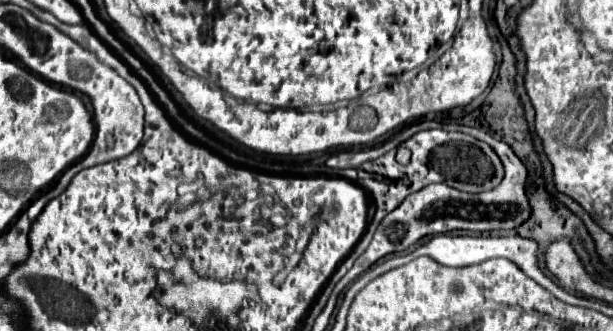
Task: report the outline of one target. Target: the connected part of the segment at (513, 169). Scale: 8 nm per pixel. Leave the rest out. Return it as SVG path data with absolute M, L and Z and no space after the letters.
M456 125L456 131L468 133L476 139L488 143L498 153L498 157L502 159L502 163L506 167L506 179L500 183L500 187L496 187L494 191L486 191L486 193L462 193L462 191L456 191L448 185L428 185L428 187L420 189L418 193L408 195L394 211L390 211L382 219L382 223L378 225L378 229L374 233L370 247L366 249L364 255L358 257L356 265L346 273L346 277L342 279L338 289L344 289L354 277L358 277L362 271L366 271L370 265L374 265L384 255L390 255L396 251L406 251L410 245L414 245L416 241L420 241L426 235L448 233L448 231L476 231L476 233L508 231L508 229L520 227L520 223L530 219L532 209L530 209L530 201L526 195L528 171L526 171L524 163L512 151L512 147L494 139L492 135L488 135L482 129Z

